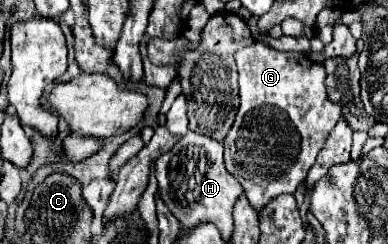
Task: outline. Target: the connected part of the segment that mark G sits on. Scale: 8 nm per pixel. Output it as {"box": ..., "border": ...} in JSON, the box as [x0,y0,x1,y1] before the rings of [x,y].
{"box":[224,40,340,212],"border":[[[256,40],[252,46],[236,52],[236,64],[240,105],[234,126],[224,138],[224,160],[226,170],[242,184],[250,206],[260,212],[268,204],[268,194],[286,194],[296,190],[296,186],[304,180],[300,174],[308,174],[308,170],[314,166],[330,130],[340,120],[340,106],[328,100],[324,86],[324,66],[314,64],[306,54],[280,52],[262,40]]]}

